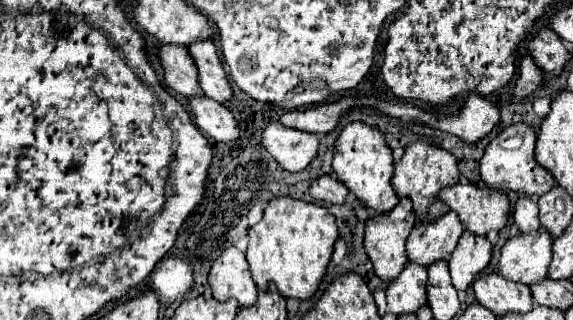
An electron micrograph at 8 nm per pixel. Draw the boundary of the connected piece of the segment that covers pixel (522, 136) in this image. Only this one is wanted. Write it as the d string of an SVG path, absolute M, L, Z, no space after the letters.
M512 124L508 128L502 128L496 138L486 146L484 158L480 162L480 174L486 186L498 188L498 190L514 190L524 192L528 196L542 196L544 192L552 190L556 186L556 180L544 166L540 166L534 158L534 142L536 142L536 130L530 124Z

